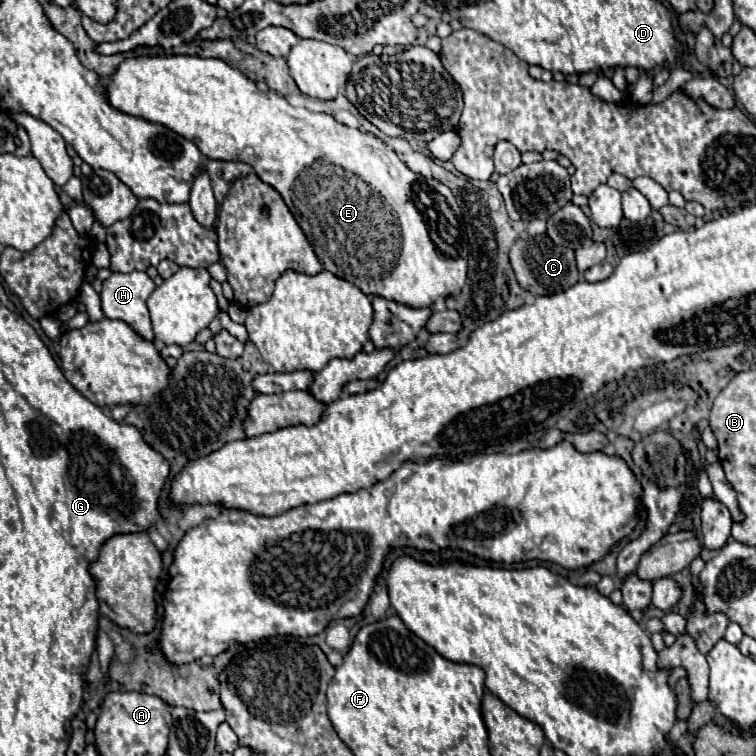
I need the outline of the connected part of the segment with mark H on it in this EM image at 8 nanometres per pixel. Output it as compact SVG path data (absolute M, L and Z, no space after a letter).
M131 271L131 273L111 273L109 279L103 281L101 289L101 309L107 319L119 319L131 325L143 339L153 341L153 329L151 329L151 319L147 311L147 297L153 293L155 283L149 279L145 271Z

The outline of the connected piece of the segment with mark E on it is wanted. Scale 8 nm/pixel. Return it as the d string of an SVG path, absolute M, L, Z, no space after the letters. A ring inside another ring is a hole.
M139 55L139 57L129 57L125 59L115 71L113 75L107 79L109 83L105 85L105 95L107 101L111 103L111 107L127 113L127 115L135 115L141 119L147 119L151 123L159 123L169 127L171 131L183 135L185 139L193 141L199 151L209 157L209 159L219 159L219 161L243 161L247 165L251 165L255 169L255 173L269 183L271 187L275 187L281 197L285 199L289 211L293 213L293 217L297 219L299 227L303 229L305 237L309 239L311 247L315 249L315 255L319 257L321 265L325 271L331 271L333 275L347 279L349 283L357 285L365 295L379 295L383 299L391 299L397 303L403 303L407 307L431 307L435 305L435 301L439 297L457 297L465 279L467 279L467 257L469 257L469 243L467 243L467 233L463 229L463 225L455 219L455 197L449 191L447 185L443 185L441 181L435 179L425 179L423 175L411 171L397 155L395 151L381 139L377 139L373 133L363 133L359 129L347 127L343 123L339 123L333 115L327 113L313 113L305 107L293 107L283 95L277 95L275 91L267 89L261 91L253 81L249 81L239 69L227 65L223 59L203 59L197 55ZM399 217L399 225L401 225L401 249L397 255L397 237L395 237L395 223L387 223L387 221L397 221Z

